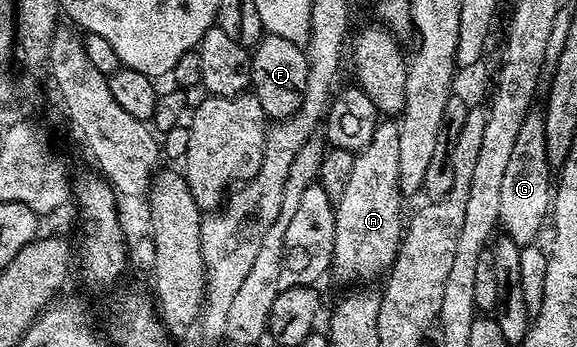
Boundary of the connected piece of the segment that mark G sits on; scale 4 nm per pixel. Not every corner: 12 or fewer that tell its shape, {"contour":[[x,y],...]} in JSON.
{"contour":[[539,110],[528,112],[502,176],[499,226],[535,244],[554,198]]}

